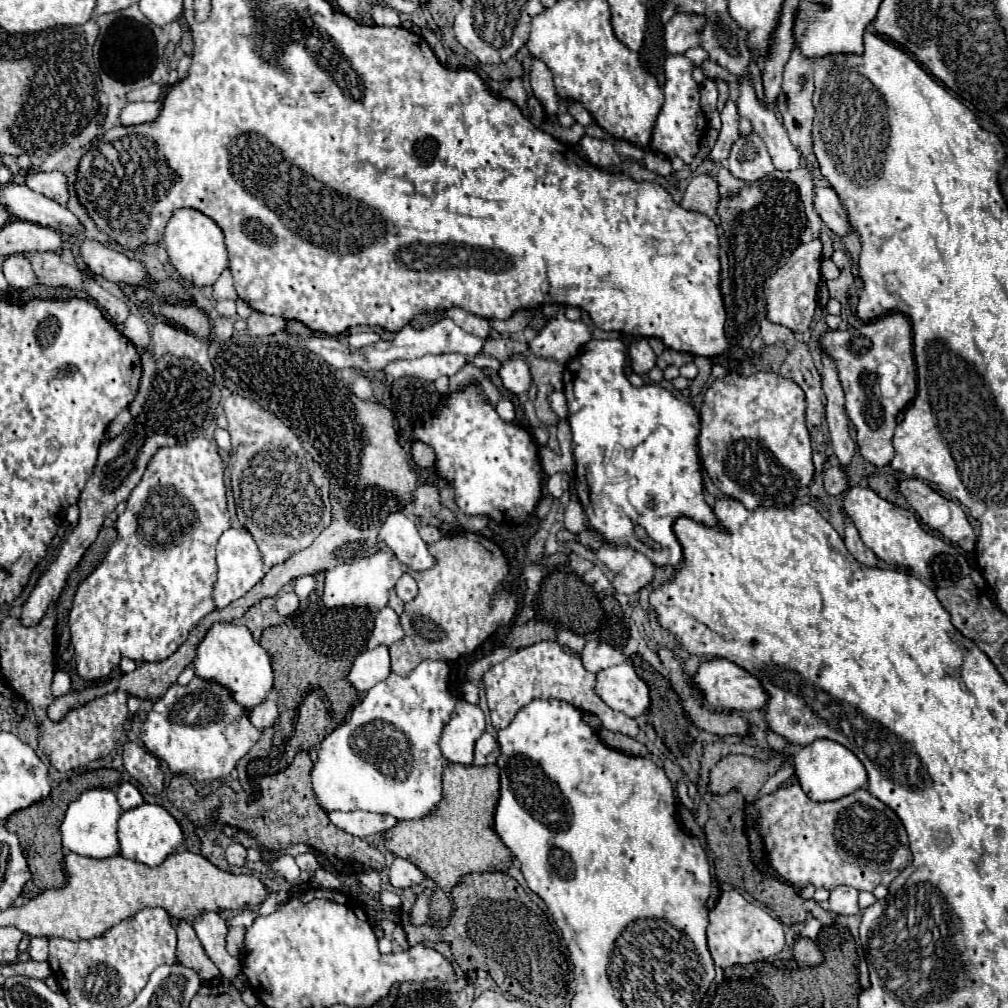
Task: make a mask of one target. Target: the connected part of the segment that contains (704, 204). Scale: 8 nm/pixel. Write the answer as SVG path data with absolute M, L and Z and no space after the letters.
M699 174L689 182L689 186L683 194L681 206L685 210L697 210L697 212L707 214L719 226L719 234L723 234L721 220L717 216L717 202L719 202L717 182L709 174Z

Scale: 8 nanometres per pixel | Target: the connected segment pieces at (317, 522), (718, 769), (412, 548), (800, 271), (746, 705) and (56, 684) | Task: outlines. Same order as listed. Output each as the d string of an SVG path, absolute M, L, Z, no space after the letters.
M229 396L223 404L229 434L233 442L231 458L229 458L229 474L233 486L233 498L237 506L237 518L245 530L255 538L263 560L267 566L275 566L285 562L291 554L307 548L331 522L331 504L329 504L329 480L317 462L313 462L311 454L301 446L301 440L285 426L275 414L261 408L257 402L243 396Z
M725 756L709 774L709 792L727 794L729 790L741 790L745 800L753 802L767 776L771 776L779 768L779 764L781 756L771 762L757 762L749 756Z
M393 512L387 516L379 530L379 542L391 548L397 560L411 570L427 570L435 564L415 524L403 512Z
M813 240L809 244L799 246L785 266L781 266L769 280L765 288L767 300L767 318L775 324L787 326L793 332L807 332L817 308L817 284L819 276L819 262L821 262L821 240Z
M715 658L715 660L703 662L697 668L693 682L703 692L705 702L713 710L725 710L725 712L729 712L729 710L737 710L737 712L739 710L763 710L767 704L767 694L761 688L761 682L725 658Z
M57 670L57 672L55 672L55 678L53 678L53 686L51 686L53 694L55 694L55 696L63 696L63 694L69 692L69 688L71 688L69 674L67 674L65 670Z

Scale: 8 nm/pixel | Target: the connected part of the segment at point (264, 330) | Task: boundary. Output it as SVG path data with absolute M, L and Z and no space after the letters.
M253 312L247 320L247 332L251 336L267 336L285 328L285 320L281 316L267 316L261 312Z

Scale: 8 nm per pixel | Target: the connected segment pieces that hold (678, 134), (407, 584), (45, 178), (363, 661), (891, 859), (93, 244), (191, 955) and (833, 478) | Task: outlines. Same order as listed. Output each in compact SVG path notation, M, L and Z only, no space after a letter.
M683 54L667 56L667 60L665 60L665 86L663 86L665 104L657 116L657 122L653 126L653 136L651 136L651 148L655 152L661 152L669 158L679 156L687 164L691 164L693 156L697 154L699 140L707 128L705 114L701 112L701 106L699 106L699 84L691 78L693 66L695 64Z
M403 574L395 584L395 592L403 602L409 602L409 600L413 600L417 596L417 584L409 574Z
M61 172L27 174L25 186L29 186L33 192L39 192L47 198L53 198L55 202L61 202L61 204L67 202L67 180Z
M379 646L375 650L367 650L359 654L351 666L349 682L355 686L357 692L369 692L377 682L385 680L389 676L389 650L385 646Z
M791 784L747 804L747 816L757 816L755 828L765 840L771 866L795 888L813 884L833 890L845 884L871 892L879 884L889 886L911 862L899 816L863 788L833 802L813 802L799 784Z
M85 238L79 242L79 256L85 260L89 270L97 276L103 276L109 282L125 284L143 284L149 278L139 262L127 258L123 252L111 250L107 244Z
M183 920L177 926L177 952L175 954L177 954L179 964L195 968L199 972L203 984L215 986L221 982L221 972L205 954L205 950L201 946L195 930L191 928L191 924L187 924Z
M831 466L827 472L825 472L825 490L833 496L837 494L843 494L845 490L849 490L849 476L847 472L841 468L841 466Z

